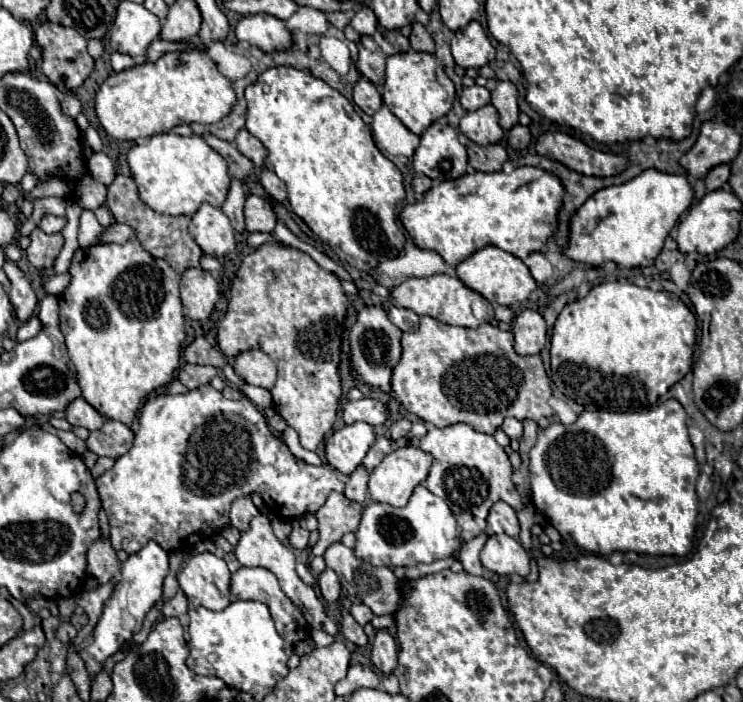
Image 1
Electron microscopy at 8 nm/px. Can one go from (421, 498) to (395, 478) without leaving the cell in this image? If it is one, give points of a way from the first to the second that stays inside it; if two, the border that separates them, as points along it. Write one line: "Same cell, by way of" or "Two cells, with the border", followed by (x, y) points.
Two cells, with the border (369, 500), (371, 502), (389, 503), (395, 508), (405, 507), (412, 496), (412, 491), (415, 491), (416, 487), (423, 484)

